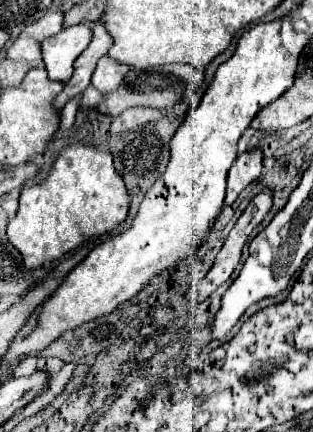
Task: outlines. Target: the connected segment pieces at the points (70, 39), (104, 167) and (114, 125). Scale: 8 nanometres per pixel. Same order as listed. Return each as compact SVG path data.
M77 24L77 26L69 26L69 28L63 28L57 36L51 36L43 42L43 62L45 62L45 68L49 72L49 78L51 80L57 80L57 82L67 82L73 74L73 62L75 58L89 46L91 42L91 28L85 26L85 24Z
M77 142L59 154L49 176L39 186L21 190L19 210L7 226L7 238L21 252L25 268L35 270L43 262L61 258L85 240L111 232L125 222L127 212L129 194L113 166L113 156Z
M129 108L125 112L121 112L117 118L113 118L111 122L111 132L113 134L121 134L121 132L129 132L141 124L147 122L157 122L163 118L161 110L155 108Z

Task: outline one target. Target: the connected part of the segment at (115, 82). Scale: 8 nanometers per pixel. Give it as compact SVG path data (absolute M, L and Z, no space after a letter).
M103 56L97 62L97 68L93 72L93 86L101 94L109 94L109 92L113 92L113 88L117 88L123 82L127 72L129 72L129 66L119 64L119 62L111 60L109 56Z

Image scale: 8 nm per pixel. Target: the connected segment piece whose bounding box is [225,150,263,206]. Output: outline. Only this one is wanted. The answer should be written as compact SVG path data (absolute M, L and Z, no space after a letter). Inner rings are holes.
M249 150L241 158L233 162L229 168L227 176L227 196L225 196L225 206L231 206L237 196L261 176L263 170L263 154L261 150Z

